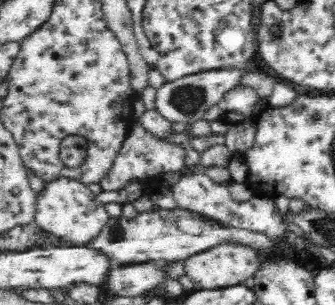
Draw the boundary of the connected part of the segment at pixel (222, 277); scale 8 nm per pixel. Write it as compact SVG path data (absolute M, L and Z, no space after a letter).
M221 244L203 253L183 260L184 275L193 280L195 289L223 289L232 285L239 285L253 277L260 268L257 252L253 248L237 244Z

